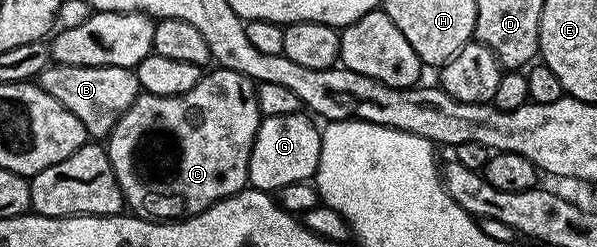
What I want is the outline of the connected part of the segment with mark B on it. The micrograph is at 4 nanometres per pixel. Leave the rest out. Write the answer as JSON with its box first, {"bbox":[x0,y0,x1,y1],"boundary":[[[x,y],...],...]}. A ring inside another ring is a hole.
{"bbox":[36,62,140,138],"boundary":[[[51,62],[48,67],[38,75],[36,81],[39,88],[44,90],[44,94],[52,94],[60,106],[72,110],[76,118],[86,127],[86,135],[90,138],[106,138],[116,126],[116,122],[126,113],[128,106],[140,95],[138,77],[129,68],[120,66],[64,66]]]}

